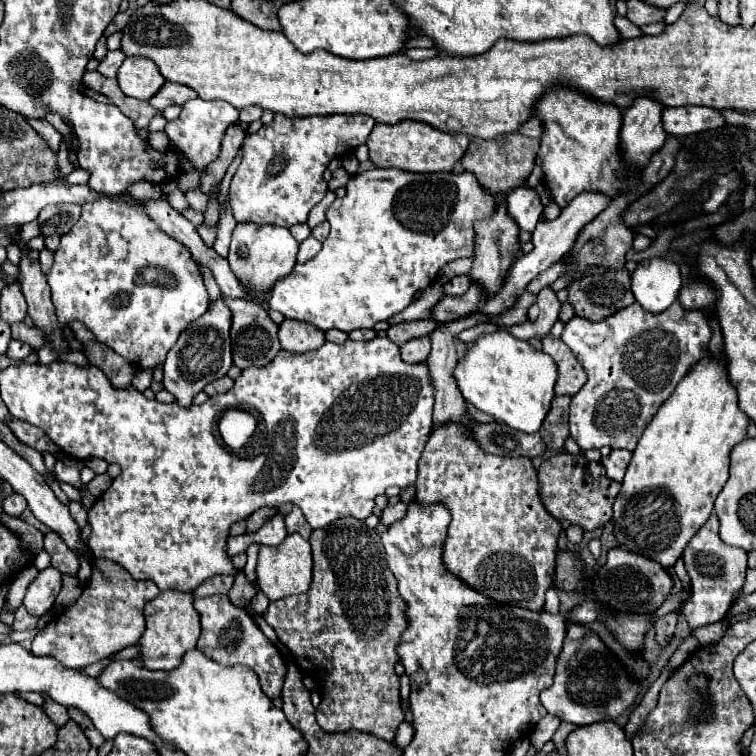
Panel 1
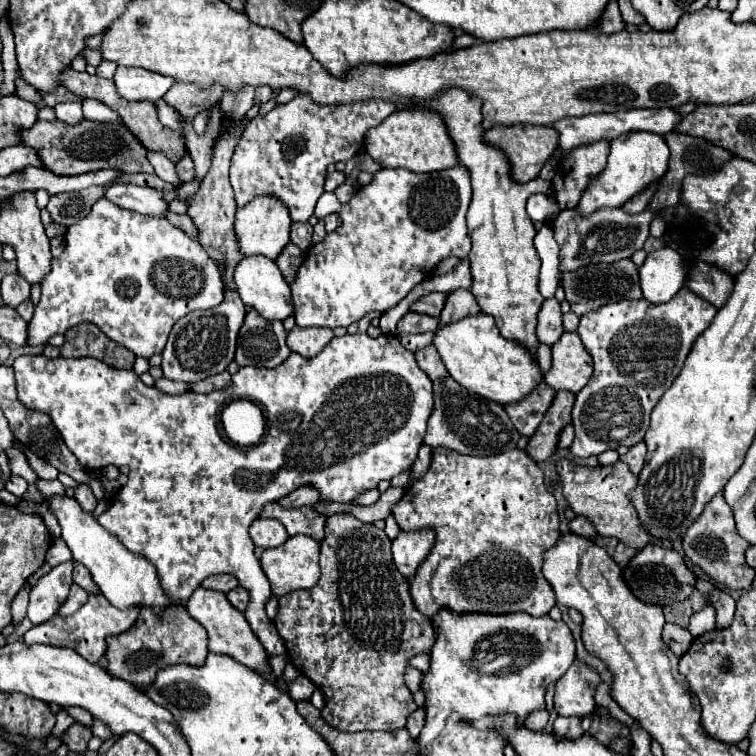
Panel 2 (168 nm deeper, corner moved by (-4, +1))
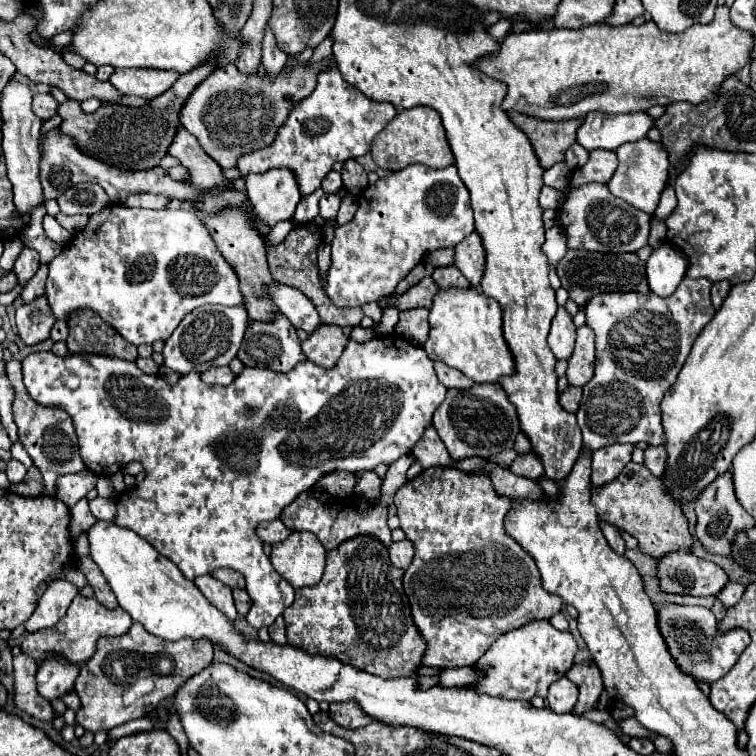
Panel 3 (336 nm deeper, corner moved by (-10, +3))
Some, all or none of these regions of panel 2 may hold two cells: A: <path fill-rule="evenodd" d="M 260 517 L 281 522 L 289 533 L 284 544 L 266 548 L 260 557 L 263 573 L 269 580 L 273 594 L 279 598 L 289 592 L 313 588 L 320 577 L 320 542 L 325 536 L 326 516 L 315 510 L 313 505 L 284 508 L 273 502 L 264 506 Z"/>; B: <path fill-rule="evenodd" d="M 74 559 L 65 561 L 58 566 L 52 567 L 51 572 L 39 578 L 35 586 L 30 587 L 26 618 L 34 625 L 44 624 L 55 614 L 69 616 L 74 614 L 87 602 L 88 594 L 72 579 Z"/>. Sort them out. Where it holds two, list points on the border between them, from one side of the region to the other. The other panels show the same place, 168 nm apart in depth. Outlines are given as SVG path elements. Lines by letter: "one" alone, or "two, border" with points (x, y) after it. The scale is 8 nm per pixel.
A: two, border (289, 537), (297, 533), (304, 533), (319, 542)
B: two, border (73, 582), (69, 586), (69, 593), (58, 608), (58, 612)

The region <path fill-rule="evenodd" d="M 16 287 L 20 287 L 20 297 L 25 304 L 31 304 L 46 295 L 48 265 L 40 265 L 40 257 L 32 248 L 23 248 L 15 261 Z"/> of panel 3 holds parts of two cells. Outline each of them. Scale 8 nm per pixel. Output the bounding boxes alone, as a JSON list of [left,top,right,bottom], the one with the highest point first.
[[12,248,40,290],[20,265,48,304]]

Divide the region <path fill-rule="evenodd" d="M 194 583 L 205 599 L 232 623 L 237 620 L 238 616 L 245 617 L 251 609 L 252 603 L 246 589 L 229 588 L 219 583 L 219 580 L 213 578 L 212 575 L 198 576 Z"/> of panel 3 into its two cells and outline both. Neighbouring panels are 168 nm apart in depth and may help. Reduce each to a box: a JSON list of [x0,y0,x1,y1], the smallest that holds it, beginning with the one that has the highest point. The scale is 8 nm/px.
[[194,575,240,623],[232,589,251,617]]

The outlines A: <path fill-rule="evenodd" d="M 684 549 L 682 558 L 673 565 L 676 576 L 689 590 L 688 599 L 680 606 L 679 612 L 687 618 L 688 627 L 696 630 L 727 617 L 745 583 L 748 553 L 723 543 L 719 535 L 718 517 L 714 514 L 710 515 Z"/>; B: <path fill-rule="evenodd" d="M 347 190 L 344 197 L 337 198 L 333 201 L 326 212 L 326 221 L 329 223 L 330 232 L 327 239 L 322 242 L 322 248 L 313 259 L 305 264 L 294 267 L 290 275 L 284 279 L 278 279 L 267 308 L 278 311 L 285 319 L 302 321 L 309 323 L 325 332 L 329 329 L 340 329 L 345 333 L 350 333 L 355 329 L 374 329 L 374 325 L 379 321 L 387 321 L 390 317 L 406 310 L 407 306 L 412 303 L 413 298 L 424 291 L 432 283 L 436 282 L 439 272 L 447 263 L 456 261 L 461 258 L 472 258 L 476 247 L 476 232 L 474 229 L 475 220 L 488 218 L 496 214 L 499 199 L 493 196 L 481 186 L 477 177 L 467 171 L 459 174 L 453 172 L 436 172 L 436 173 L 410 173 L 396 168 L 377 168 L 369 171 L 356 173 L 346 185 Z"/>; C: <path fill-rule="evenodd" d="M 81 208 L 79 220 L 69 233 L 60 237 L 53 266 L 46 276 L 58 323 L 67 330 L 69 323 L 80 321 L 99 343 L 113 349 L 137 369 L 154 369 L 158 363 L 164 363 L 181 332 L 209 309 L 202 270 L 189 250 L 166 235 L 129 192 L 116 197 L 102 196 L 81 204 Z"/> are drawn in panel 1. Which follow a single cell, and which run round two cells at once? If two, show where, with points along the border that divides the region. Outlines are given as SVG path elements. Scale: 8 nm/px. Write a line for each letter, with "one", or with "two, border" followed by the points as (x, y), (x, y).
A: two, border (682, 558), (690, 579), (689, 589)
B: one
C: one

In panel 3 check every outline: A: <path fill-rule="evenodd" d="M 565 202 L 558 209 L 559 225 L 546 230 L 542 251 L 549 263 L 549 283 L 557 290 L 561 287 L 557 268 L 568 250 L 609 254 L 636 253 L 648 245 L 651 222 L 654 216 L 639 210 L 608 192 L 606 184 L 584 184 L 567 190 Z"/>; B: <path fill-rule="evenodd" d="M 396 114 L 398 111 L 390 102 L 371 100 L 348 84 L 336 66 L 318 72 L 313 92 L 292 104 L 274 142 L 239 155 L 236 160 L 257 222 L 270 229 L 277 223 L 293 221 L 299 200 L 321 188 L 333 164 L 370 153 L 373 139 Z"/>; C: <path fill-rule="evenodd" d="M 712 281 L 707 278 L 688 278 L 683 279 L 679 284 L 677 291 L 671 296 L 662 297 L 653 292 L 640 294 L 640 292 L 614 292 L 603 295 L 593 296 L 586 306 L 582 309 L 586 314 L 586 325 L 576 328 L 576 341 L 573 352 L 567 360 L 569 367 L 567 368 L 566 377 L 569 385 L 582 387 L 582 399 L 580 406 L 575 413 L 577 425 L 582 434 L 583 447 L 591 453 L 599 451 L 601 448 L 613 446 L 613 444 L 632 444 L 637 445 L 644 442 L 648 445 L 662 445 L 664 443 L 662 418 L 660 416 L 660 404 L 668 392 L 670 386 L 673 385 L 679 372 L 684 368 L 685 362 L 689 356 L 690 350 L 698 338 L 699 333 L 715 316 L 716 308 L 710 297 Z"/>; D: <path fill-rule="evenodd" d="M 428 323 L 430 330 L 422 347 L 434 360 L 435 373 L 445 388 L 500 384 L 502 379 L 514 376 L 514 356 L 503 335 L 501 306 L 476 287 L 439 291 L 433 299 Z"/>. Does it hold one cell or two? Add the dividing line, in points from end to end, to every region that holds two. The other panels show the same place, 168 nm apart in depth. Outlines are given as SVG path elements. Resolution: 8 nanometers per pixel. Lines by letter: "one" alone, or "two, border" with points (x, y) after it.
A: two, border (559, 224), (565, 235), (565, 244), (569, 249)
B: two, border (242, 177), (247, 174), (262, 174), (275, 167), (285, 167), (294, 176), (302, 196)
C: two, border (585, 325), (594, 334), (595, 352), (593, 374), (582, 387)
D: two, border (434, 361), (436, 359), (442, 360), (458, 369), (476, 383)

